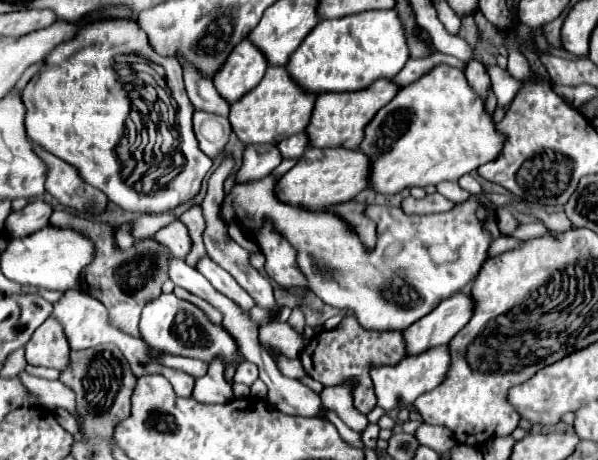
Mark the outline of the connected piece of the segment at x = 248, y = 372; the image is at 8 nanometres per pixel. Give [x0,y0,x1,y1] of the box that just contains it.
[233,361,259,385]

